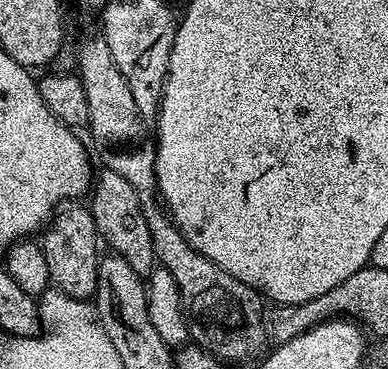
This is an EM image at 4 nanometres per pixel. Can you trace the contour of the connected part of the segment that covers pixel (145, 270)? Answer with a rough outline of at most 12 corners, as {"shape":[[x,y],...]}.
{"shape":[[102,168],[91,185],[100,240],[137,274],[155,268],[135,187]]}

